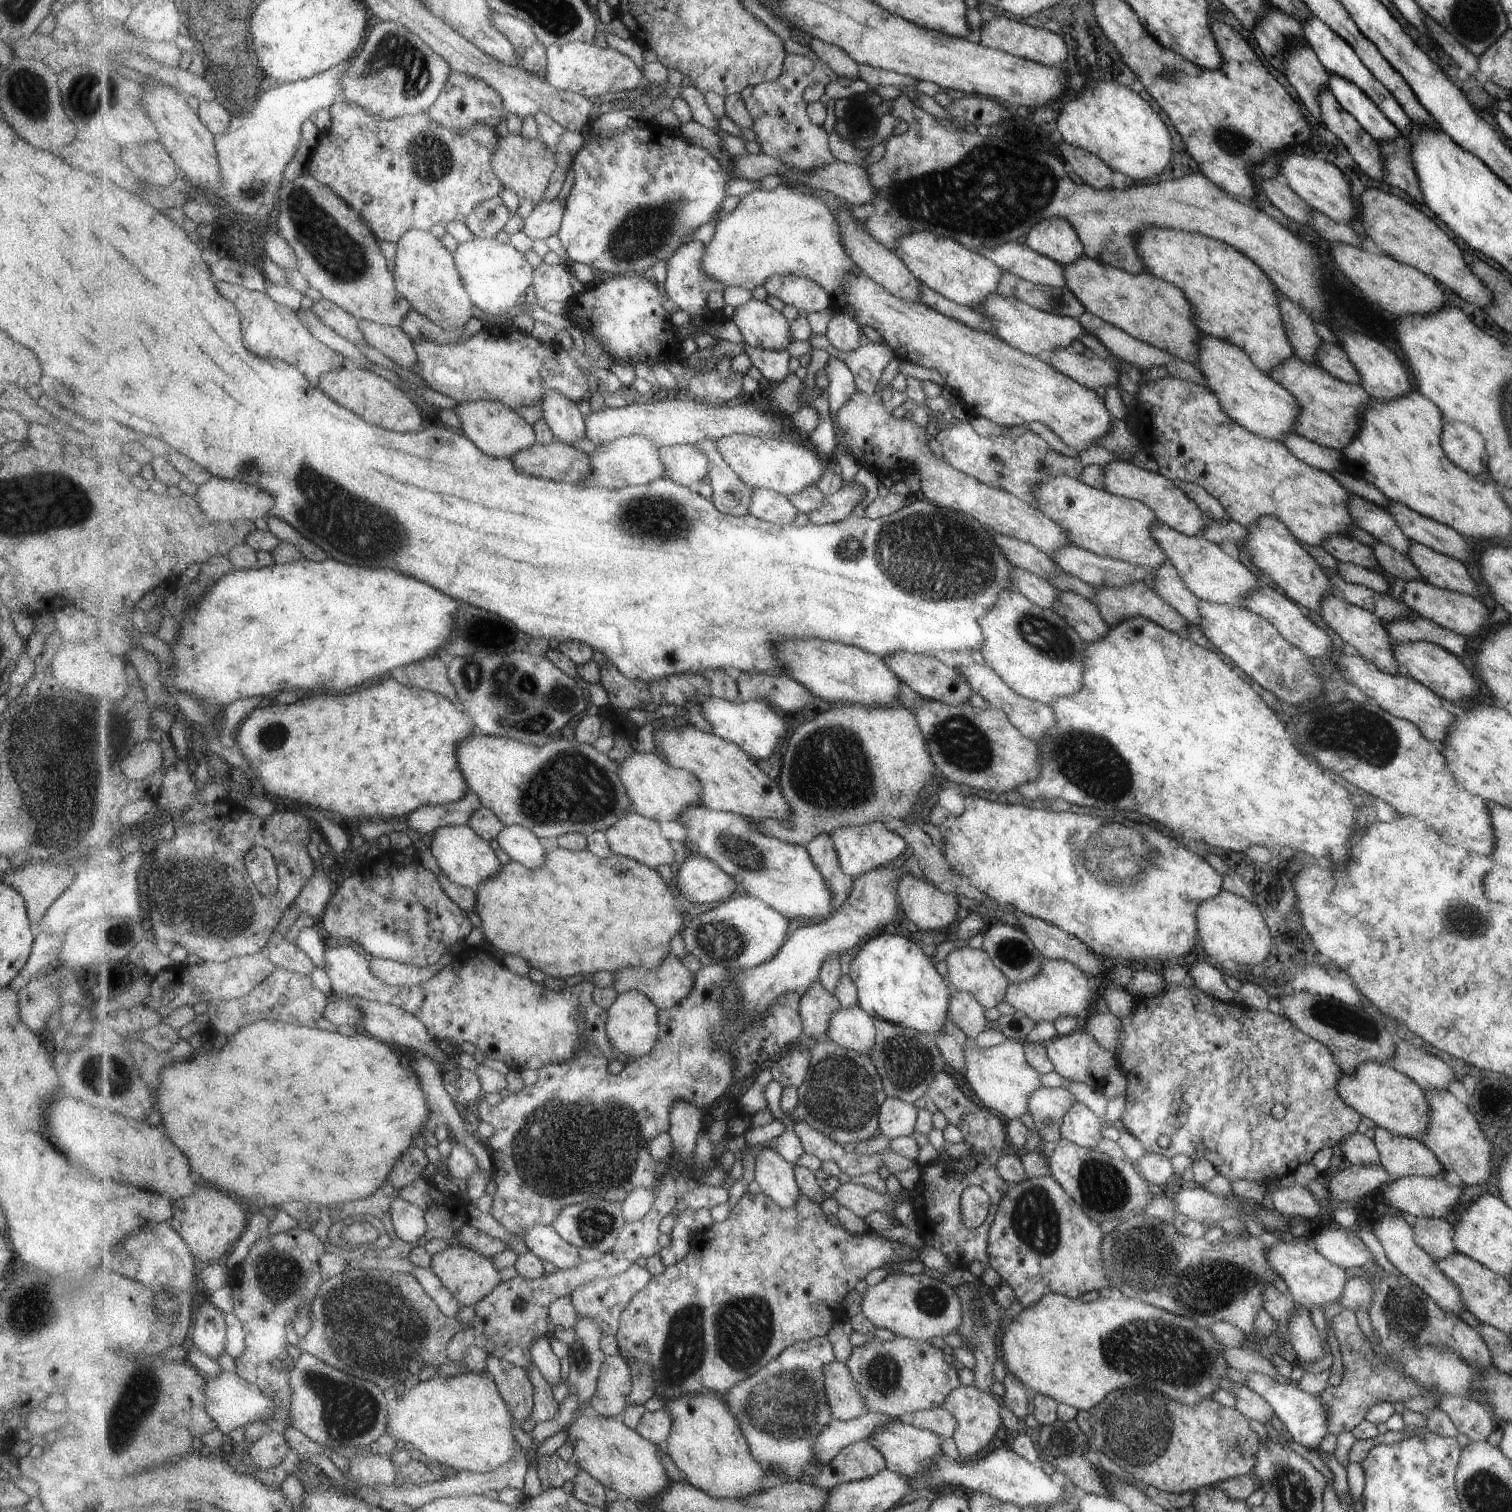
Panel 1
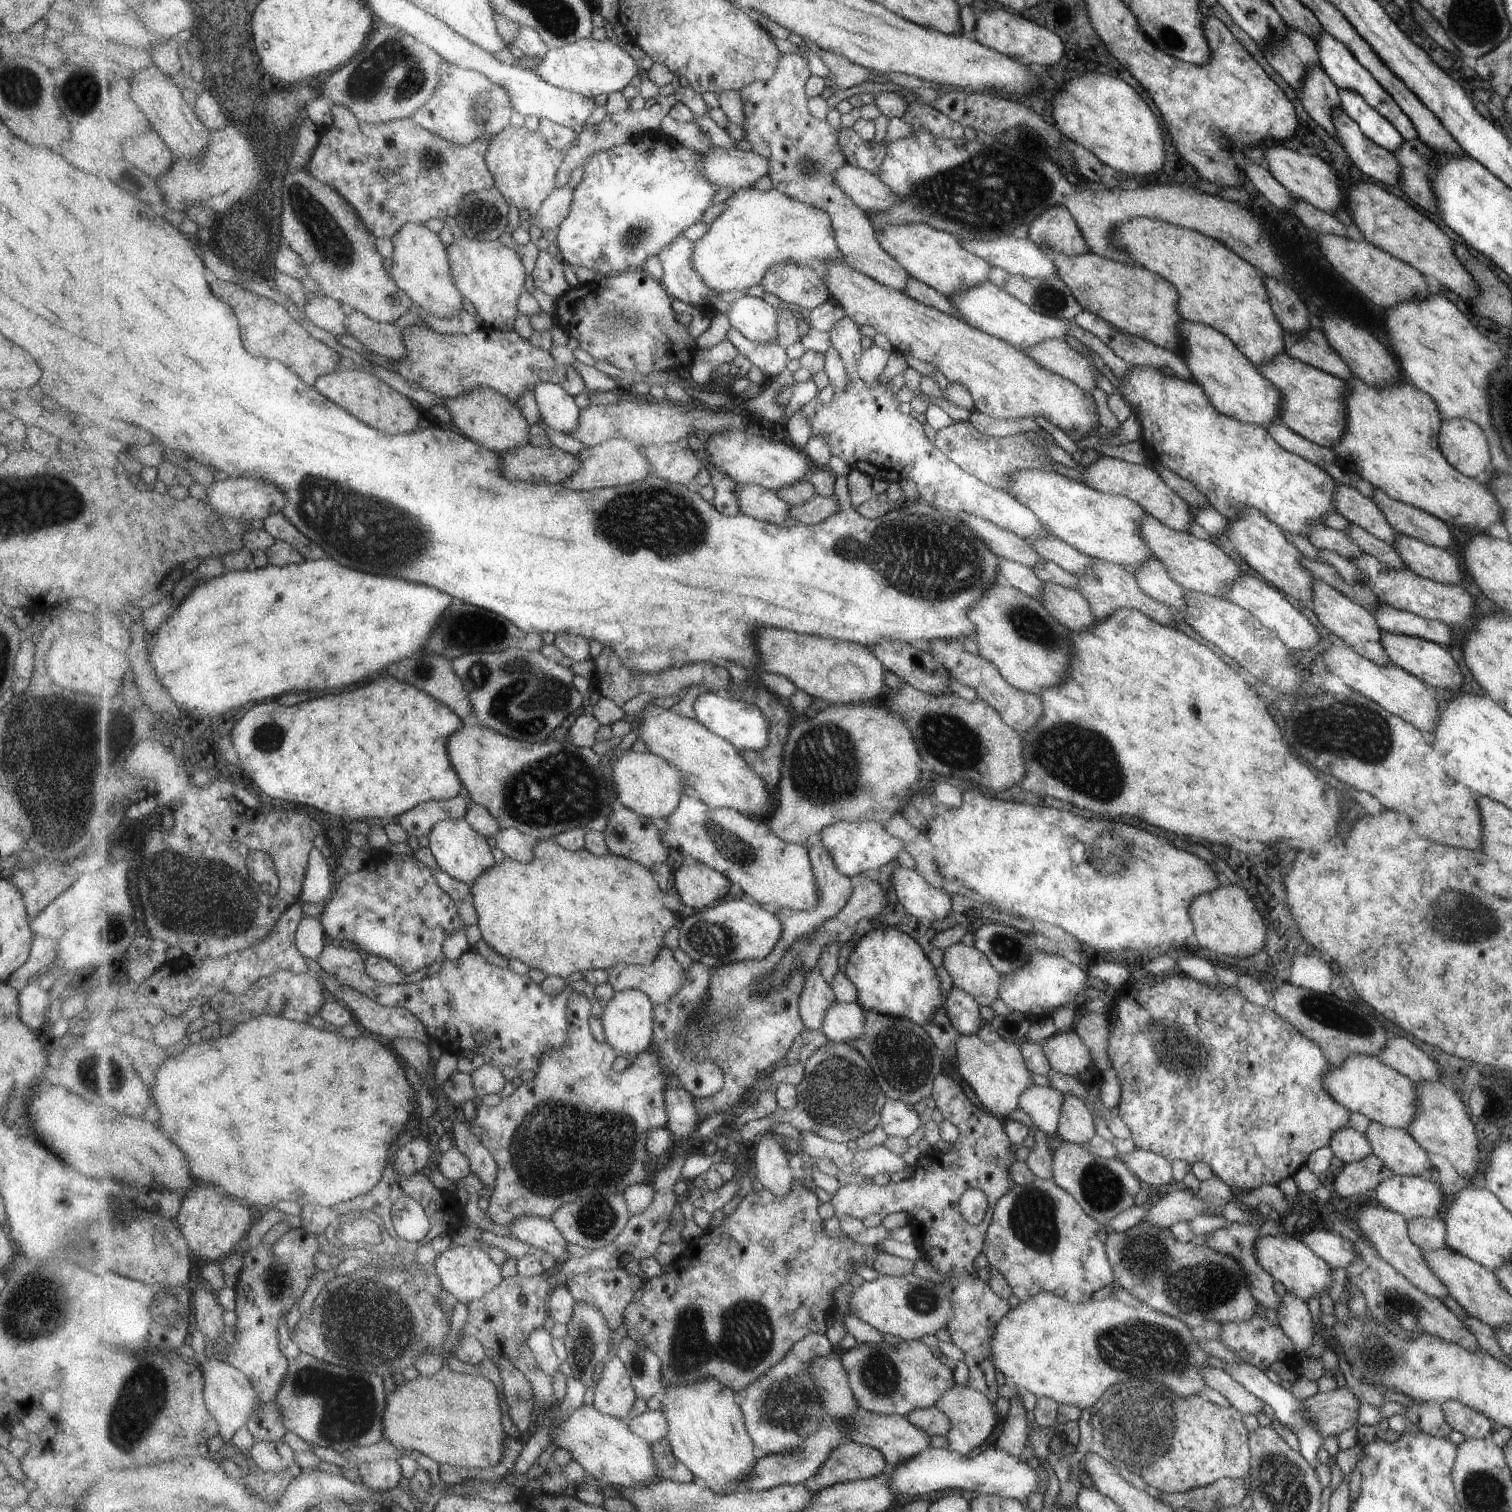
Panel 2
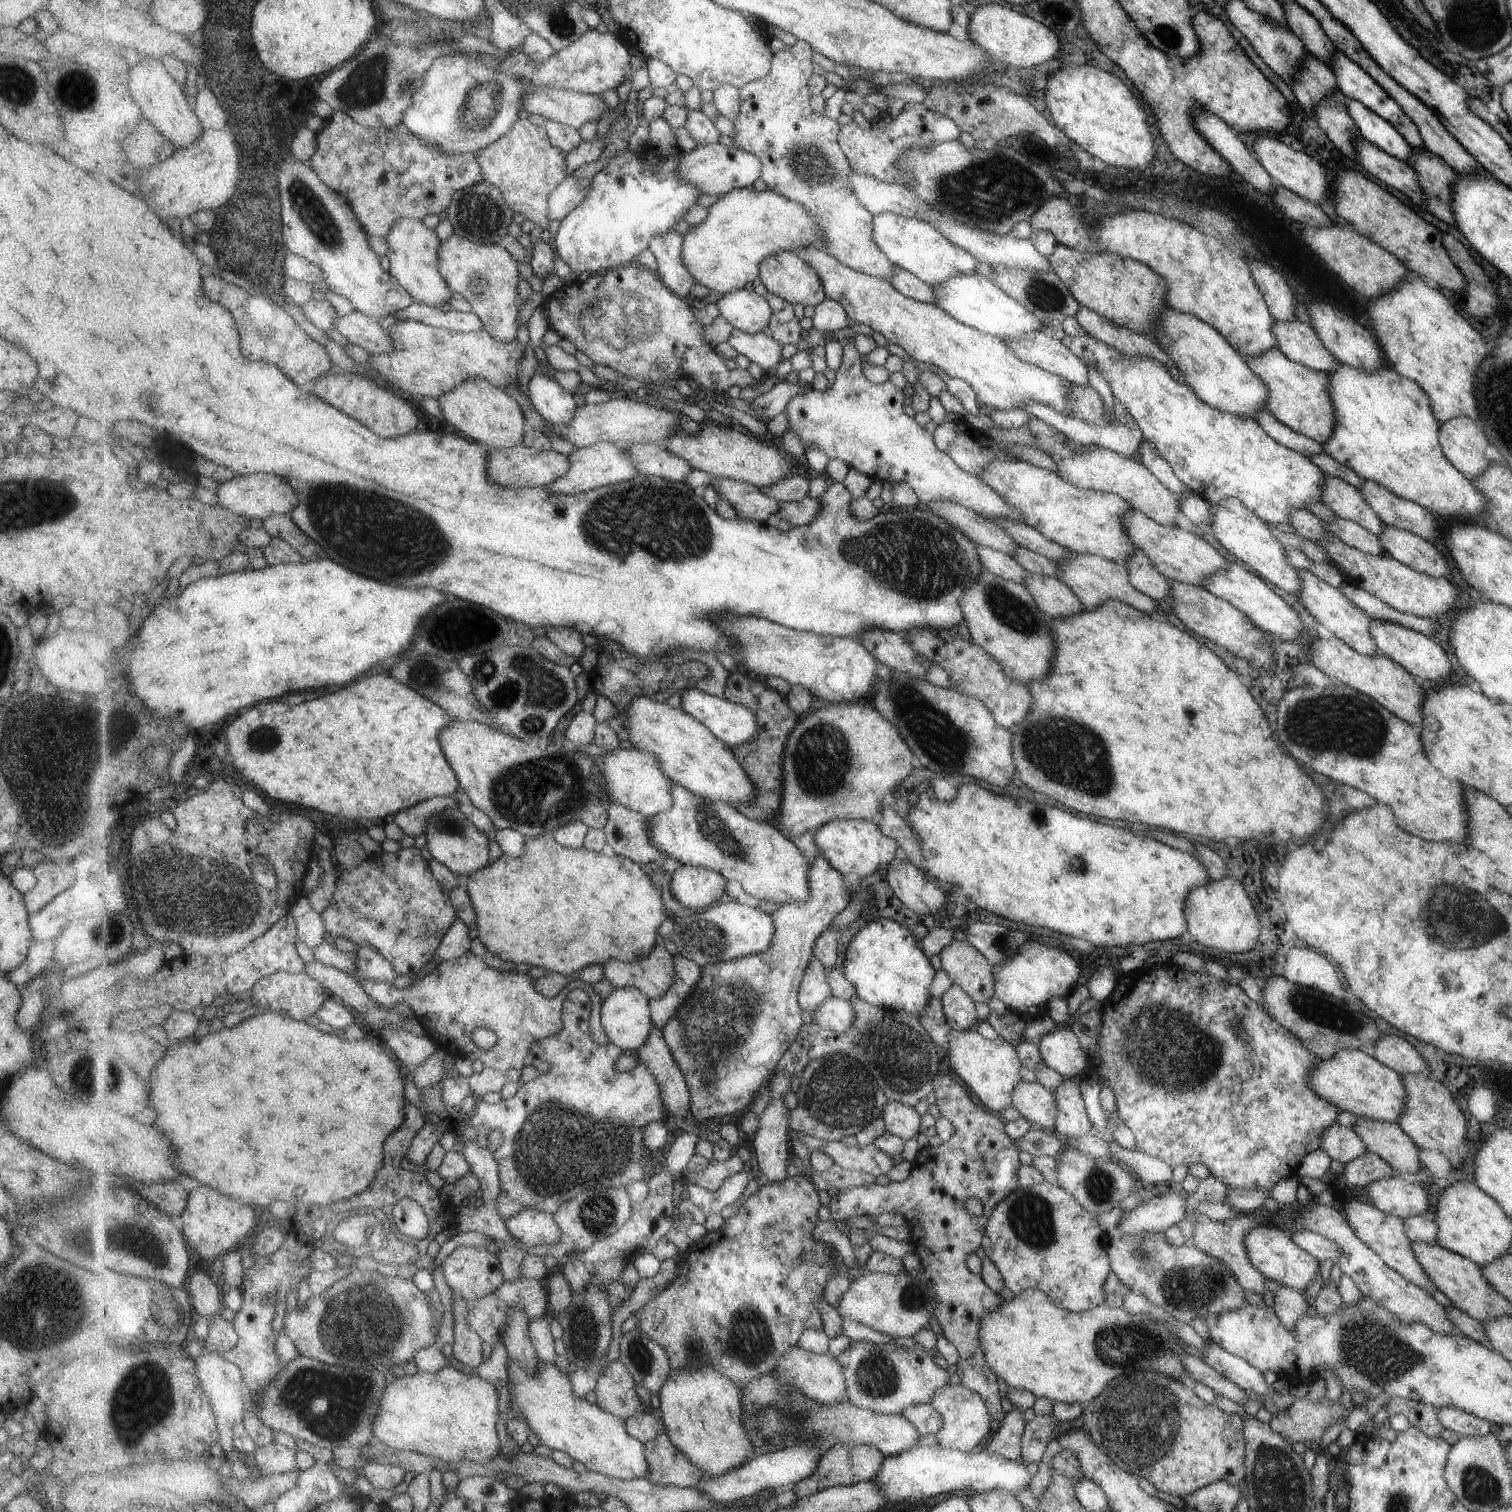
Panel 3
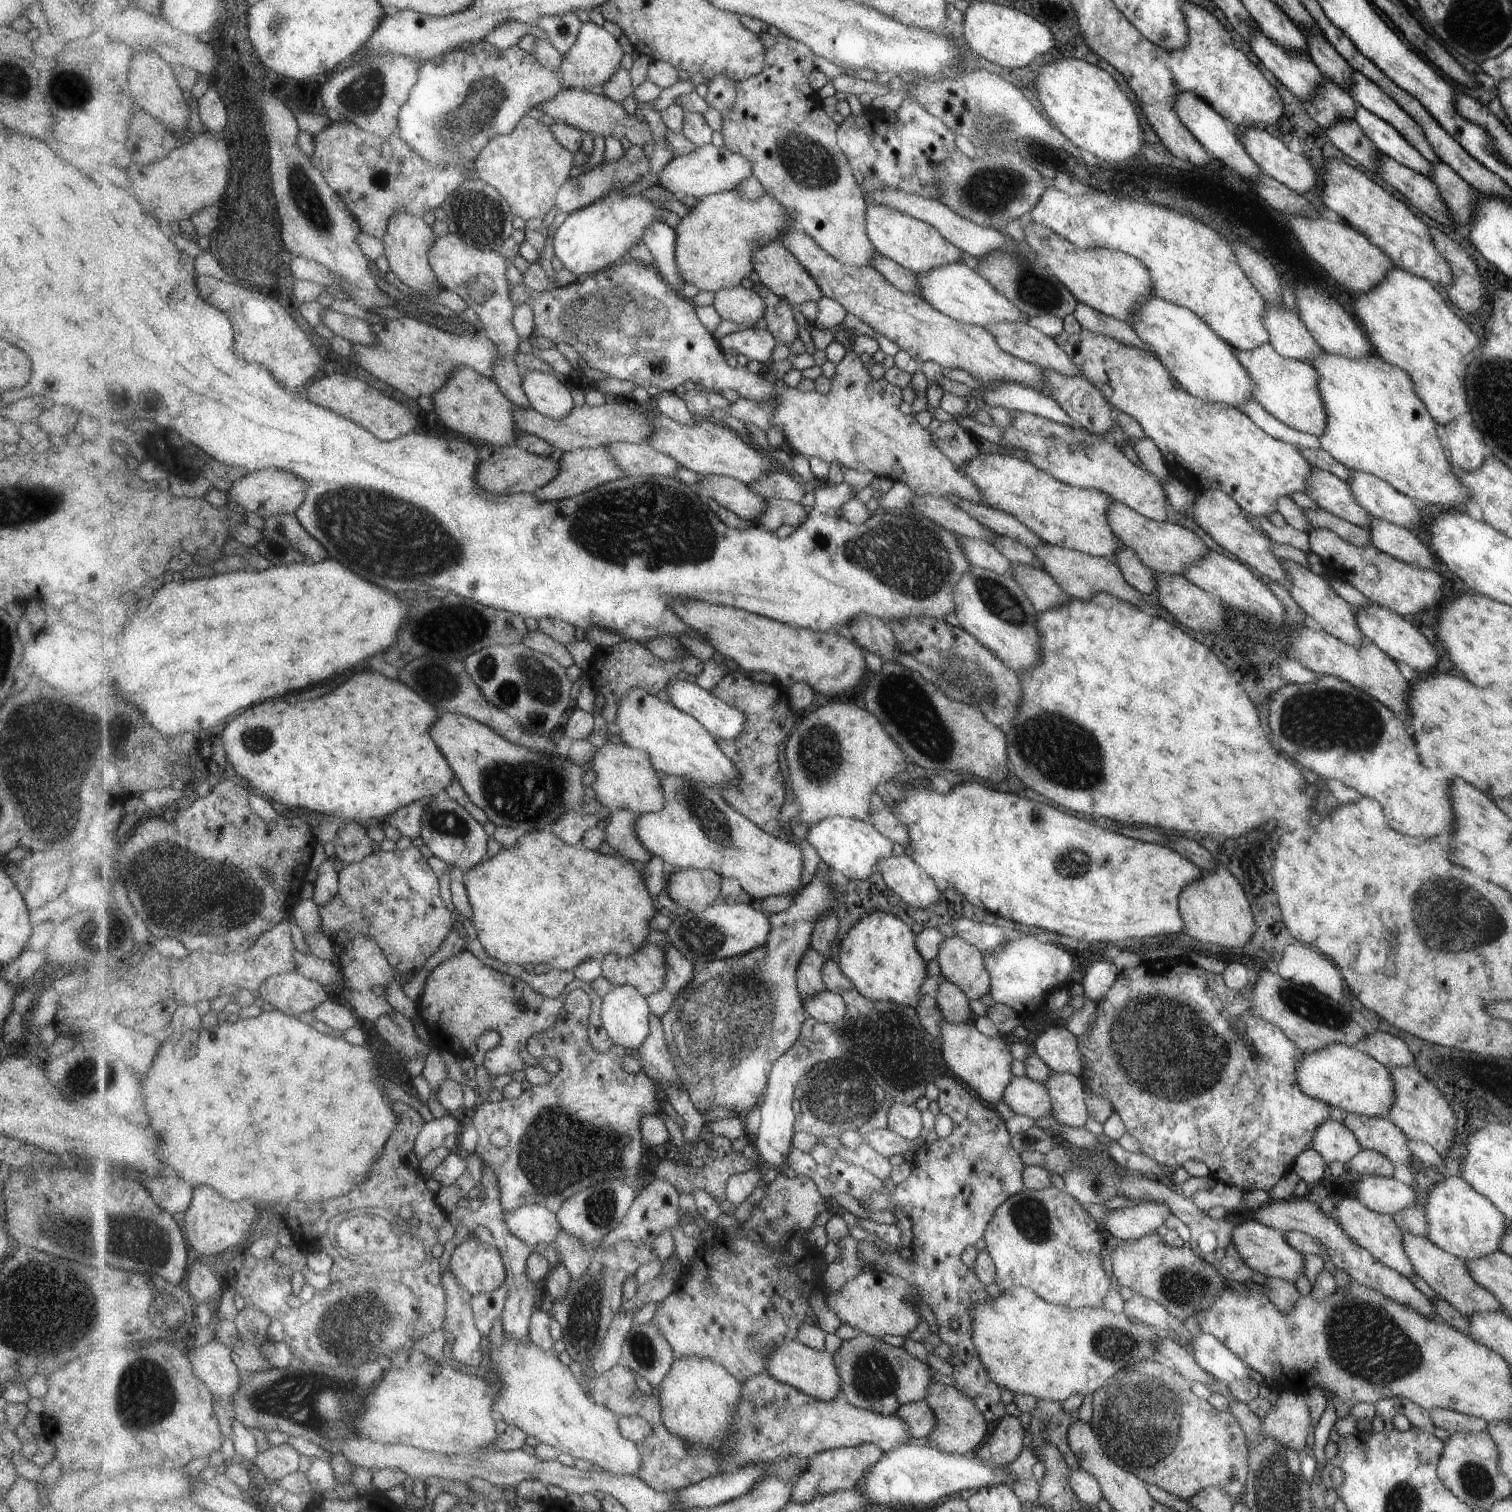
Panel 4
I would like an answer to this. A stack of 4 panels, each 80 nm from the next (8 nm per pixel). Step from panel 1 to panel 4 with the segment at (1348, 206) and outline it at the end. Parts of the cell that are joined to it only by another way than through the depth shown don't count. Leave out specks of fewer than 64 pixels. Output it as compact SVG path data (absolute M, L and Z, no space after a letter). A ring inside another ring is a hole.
M1245 127L1240 141L1261 172L1278 180L1289 190L1301 195L1315 186L1315 171L1303 158L1303 153L1289 152L1288 146L1273 135L1269 136L1265 129Z

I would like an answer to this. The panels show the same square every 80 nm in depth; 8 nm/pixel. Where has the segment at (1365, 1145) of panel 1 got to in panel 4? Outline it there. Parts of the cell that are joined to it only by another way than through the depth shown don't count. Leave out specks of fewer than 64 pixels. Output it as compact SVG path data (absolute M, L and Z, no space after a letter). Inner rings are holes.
M1327 1119L1315 1130L1312 1148L1326 1163L1334 1160L1347 1163L1362 1150L1350 1129L1332 1119Z

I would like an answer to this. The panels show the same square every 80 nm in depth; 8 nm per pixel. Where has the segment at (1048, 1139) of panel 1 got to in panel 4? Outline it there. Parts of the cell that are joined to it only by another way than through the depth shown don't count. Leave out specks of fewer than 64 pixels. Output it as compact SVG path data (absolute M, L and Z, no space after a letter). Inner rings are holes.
M1015 1075L1010 1080L1002 1092L1001 1100L1015 1115L1025 1115L1033 1120L1052 1114L1051 1101L1045 1085L1025 1075Z

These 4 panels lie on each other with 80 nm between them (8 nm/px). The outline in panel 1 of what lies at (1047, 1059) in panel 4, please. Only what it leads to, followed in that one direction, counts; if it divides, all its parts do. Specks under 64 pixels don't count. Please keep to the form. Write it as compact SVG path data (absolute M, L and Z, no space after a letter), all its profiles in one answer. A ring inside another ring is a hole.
M1073 1032L1068 1036L1056 1036L1044 1045L1047 1059L1053 1065L1053 1071L1063 1079L1081 1082L1099 1091L1105 1084L1105 1078L1110 1066L1115 1066L1118 1061L1114 1052L1101 1048L1095 1038L1087 1032Z

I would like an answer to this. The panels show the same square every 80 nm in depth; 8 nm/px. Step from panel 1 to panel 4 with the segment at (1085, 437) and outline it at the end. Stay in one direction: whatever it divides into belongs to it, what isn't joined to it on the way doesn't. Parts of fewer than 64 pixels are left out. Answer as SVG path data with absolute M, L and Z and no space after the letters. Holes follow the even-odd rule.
M789 227L782 241L815 277L824 296L845 306L852 322L881 333L912 356L918 364L931 361L941 368L965 370L982 388L991 383L1009 381L1044 391L1041 368L1003 351L994 336L982 326L953 320L933 308L921 296L899 290L883 276L882 268L856 267L837 260L800 227Z

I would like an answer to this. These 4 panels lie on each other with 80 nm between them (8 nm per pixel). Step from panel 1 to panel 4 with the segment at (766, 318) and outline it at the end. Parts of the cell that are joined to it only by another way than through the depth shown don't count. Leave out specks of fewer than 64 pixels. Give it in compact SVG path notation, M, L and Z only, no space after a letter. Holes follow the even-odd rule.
M737 285L715 293L713 306L722 319L750 328L765 316L765 299L753 288Z

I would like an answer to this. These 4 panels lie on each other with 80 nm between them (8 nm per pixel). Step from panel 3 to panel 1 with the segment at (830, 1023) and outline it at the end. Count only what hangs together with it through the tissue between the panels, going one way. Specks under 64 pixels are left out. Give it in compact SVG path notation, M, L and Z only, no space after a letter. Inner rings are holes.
M859 1004L853 1008L843 1007L831 1018L827 1036L845 1049L859 1054L870 1053L871 1048L877 1044L875 1018Z

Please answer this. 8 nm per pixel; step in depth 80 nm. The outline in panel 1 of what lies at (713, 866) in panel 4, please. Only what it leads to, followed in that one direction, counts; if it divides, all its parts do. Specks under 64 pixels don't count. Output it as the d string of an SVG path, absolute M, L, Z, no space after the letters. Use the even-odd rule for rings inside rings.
M704 804L687 806L678 820L685 822L692 853L699 852L700 856L719 864L719 868L733 876L748 895L763 900L790 921L819 918L815 925L823 924L836 912L827 878L815 865L806 846L765 836L757 832L757 822L735 812L709 809Z

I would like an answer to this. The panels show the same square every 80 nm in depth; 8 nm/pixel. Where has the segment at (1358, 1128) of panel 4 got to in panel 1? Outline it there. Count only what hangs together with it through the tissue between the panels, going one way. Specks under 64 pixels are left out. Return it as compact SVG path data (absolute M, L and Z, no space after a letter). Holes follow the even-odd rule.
M1379 1127L1372 1140L1378 1149L1379 1165L1391 1181L1411 1175L1438 1177L1445 1171L1438 1158L1421 1141L1399 1137Z

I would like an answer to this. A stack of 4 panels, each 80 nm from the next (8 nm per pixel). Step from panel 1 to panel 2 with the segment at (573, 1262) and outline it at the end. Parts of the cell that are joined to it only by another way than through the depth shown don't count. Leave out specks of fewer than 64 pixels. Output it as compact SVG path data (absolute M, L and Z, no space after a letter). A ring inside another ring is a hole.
M523 1216L508 1229L512 1237L550 1254L557 1262L565 1263L571 1260L571 1255L566 1250L565 1236L550 1218Z

